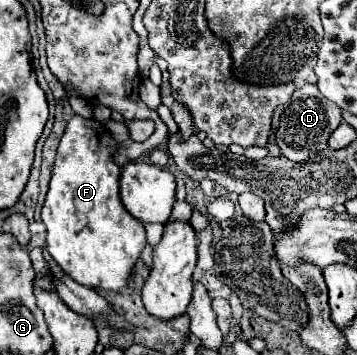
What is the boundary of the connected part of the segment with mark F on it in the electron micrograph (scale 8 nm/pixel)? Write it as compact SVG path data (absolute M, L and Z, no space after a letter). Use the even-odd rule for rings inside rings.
M71 118L57 148L47 198L41 210L41 220L47 228L47 252L63 268L67 276L71 276L75 282L87 288L123 288L123 284L127 284L127 280L131 278L133 266L139 260L143 246L147 244L143 224L125 210L119 196L121 166L113 162L117 146L119 144L111 138L109 130L101 122L87 118Z

